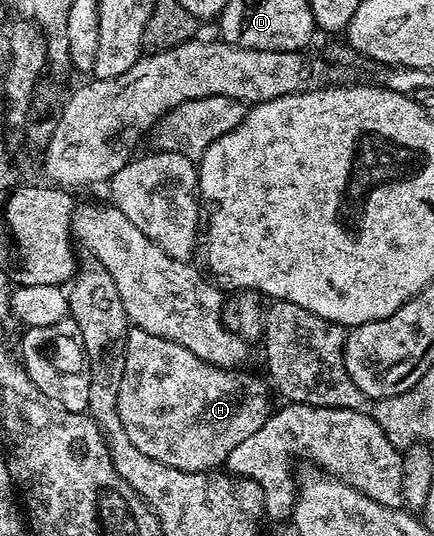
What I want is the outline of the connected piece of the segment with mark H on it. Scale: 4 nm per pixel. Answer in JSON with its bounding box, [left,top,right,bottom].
[118,328,274,471]

